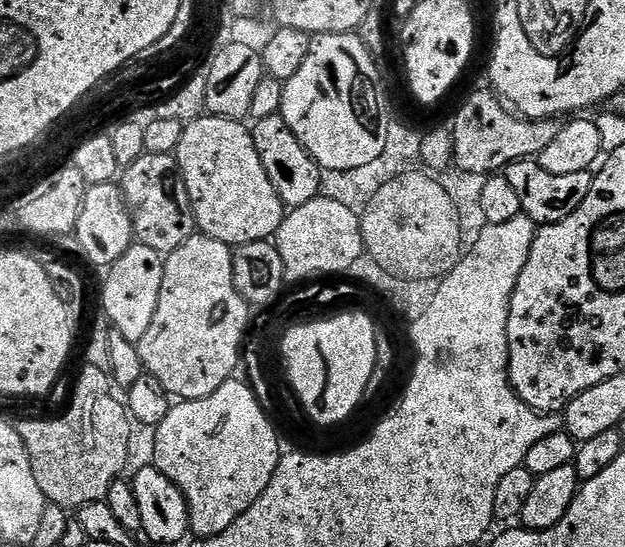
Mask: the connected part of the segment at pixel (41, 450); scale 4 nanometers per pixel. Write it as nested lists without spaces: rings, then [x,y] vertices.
[[[89,363],[83,364],[82,374],[74,385],[74,398],[70,401],[70,410],[55,421],[22,421],[16,428],[24,447],[28,451],[28,459],[32,463],[32,471],[36,475],[36,483],[40,483],[40,491],[51,506],[59,505],[62,509],[76,511],[81,505],[93,501],[105,501],[108,487],[123,476],[128,459],[128,437],[131,418],[121,400],[110,394],[112,381],[107,373],[97,370]]]

